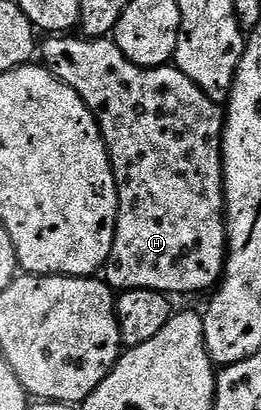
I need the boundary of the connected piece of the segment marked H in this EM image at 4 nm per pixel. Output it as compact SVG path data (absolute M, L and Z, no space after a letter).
M53 34L44 41L43 56L45 52L44 67L54 72L63 83L69 84L83 98L85 105L93 111L93 117L101 128L101 136L109 151L109 161L115 174L117 183L117 197L119 210L117 211L117 233L111 246L111 254L107 258L103 269L103 279L110 288L124 290L126 288L142 288L155 290L166 294L173 292L201 292L204 288L212 289L220 281L225 268L225 180L221 173L221 133L225 131L225 114L218 101L207 98L187 74L183 74L175 66L164 68L141 68L131 62L109 38L86 38L81 34Z

